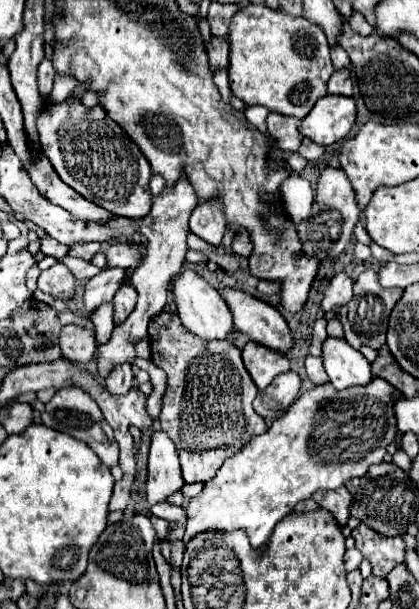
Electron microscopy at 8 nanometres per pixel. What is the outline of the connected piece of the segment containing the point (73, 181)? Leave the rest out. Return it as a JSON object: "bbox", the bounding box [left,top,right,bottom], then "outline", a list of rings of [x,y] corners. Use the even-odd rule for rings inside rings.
{"bbox":[38,99,150,219],"outline":[[[80,99],[48,105],[38,117],[38,133],[42,153],[50,159],[58,177],[84,199],[128,219],[142,219],[150,211],[150,163],[120,125],[106,117],[102,107],[88,109]]]}

